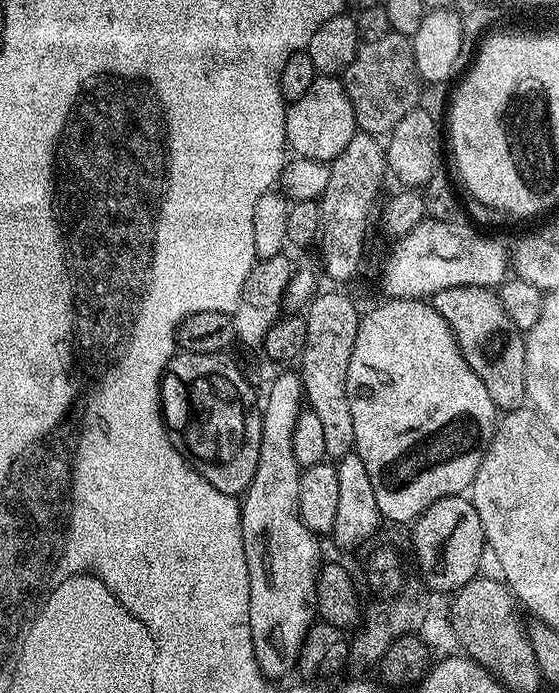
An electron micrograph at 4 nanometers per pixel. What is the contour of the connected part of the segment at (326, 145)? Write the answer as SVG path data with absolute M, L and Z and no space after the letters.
M317 75L316 81L286 108L286 138L288 148L296 156L304 156L308 160L331 162L357 134L354 110L350 106L350 98L344 89L343 79L335 76Z

